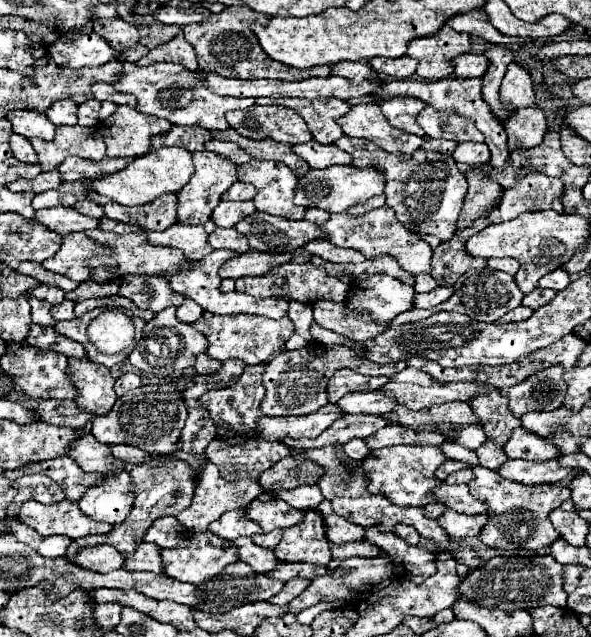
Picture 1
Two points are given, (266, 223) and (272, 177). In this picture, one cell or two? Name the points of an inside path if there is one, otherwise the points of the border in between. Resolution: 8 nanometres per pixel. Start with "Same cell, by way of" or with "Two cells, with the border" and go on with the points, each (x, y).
Two cells, with the border (256, 211), (263, 212), (266, 214), (273, 214), (274, 216), (281, 216), (282, 218), (290, 220), (304, 219)

